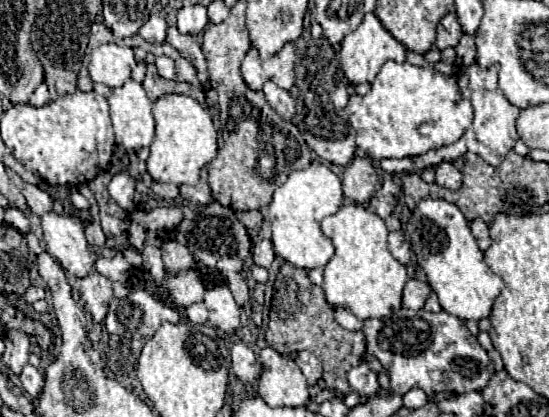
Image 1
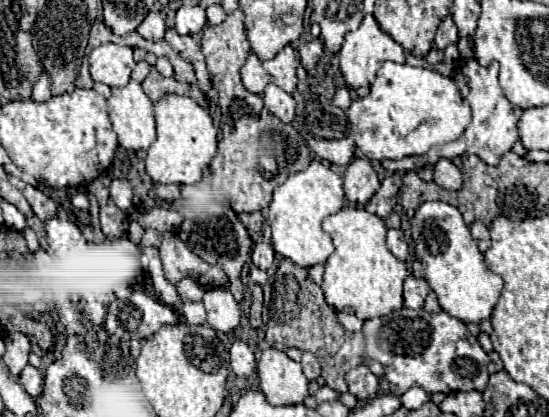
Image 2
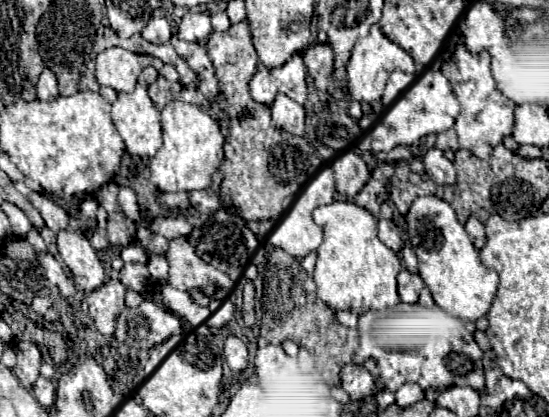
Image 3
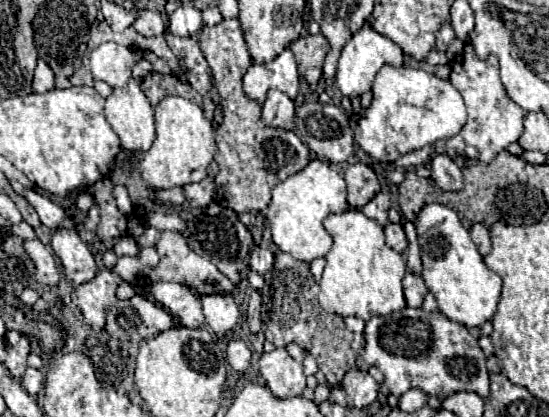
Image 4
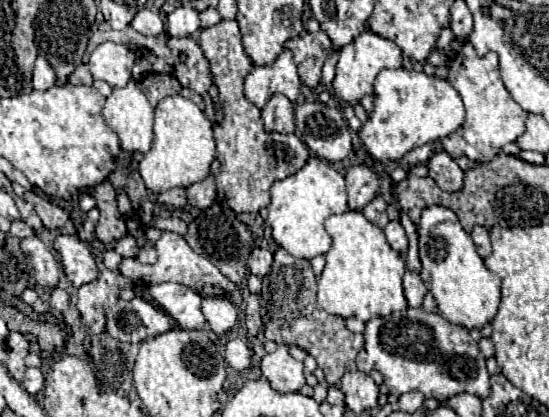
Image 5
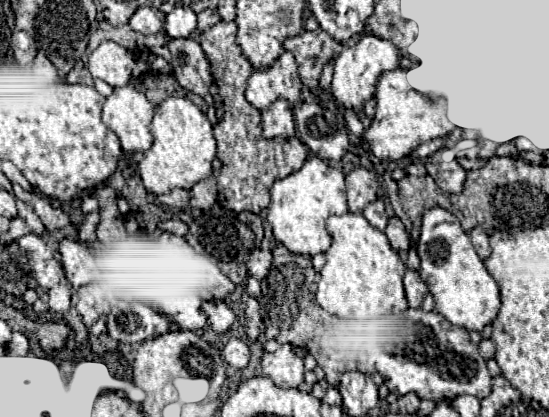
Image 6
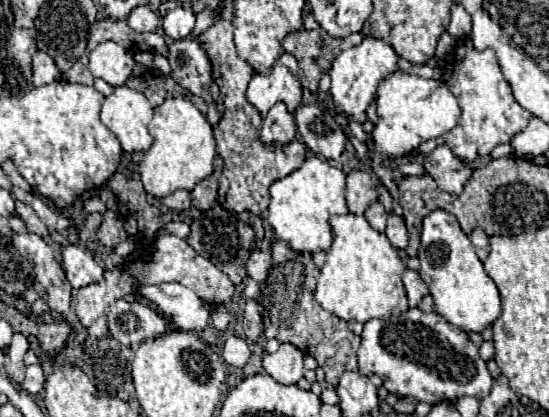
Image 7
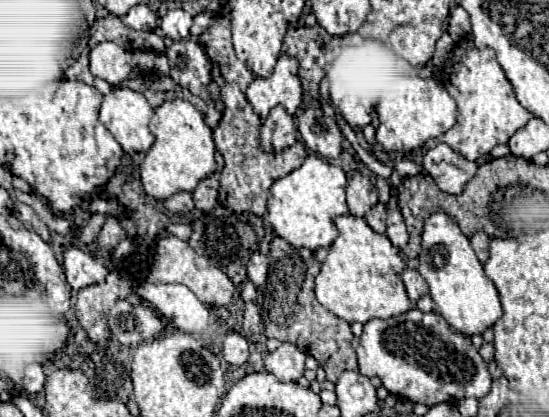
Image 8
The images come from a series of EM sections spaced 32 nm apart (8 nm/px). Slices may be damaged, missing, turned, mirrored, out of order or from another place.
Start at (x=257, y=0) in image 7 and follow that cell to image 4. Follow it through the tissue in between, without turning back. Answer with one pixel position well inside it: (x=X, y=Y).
(x=270, y=20)

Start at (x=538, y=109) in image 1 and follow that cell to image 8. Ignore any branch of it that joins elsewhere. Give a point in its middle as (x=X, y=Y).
(x=536, y=137)

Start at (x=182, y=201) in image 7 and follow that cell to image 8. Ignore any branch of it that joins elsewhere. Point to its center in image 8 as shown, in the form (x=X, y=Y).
(x=182, y=203)

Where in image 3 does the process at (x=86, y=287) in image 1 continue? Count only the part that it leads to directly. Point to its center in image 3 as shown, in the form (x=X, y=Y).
(x=106, y=305)

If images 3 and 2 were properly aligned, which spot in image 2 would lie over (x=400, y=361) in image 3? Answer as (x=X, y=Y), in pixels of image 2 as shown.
(x=405, y=365)

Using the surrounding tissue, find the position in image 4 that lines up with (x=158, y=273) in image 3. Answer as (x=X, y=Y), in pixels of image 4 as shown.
(x=149, y=265)

